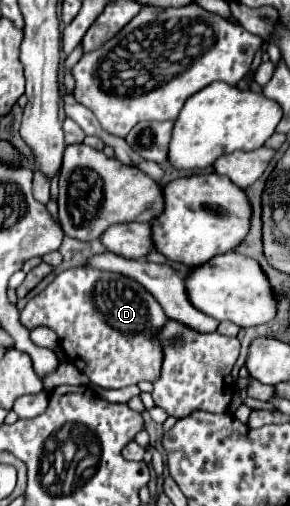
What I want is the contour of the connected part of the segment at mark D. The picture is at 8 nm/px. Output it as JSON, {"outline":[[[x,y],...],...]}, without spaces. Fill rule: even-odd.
{"outline":[[[72,267],[58,273],[20,313],[20,323],[28,331],[40,325],[56,331],[66,361],[102,389],[122,389],[140,381],[154,383],[160,377],[158,333],[166,321],[160,303],[138,281],[92,267]]]}

